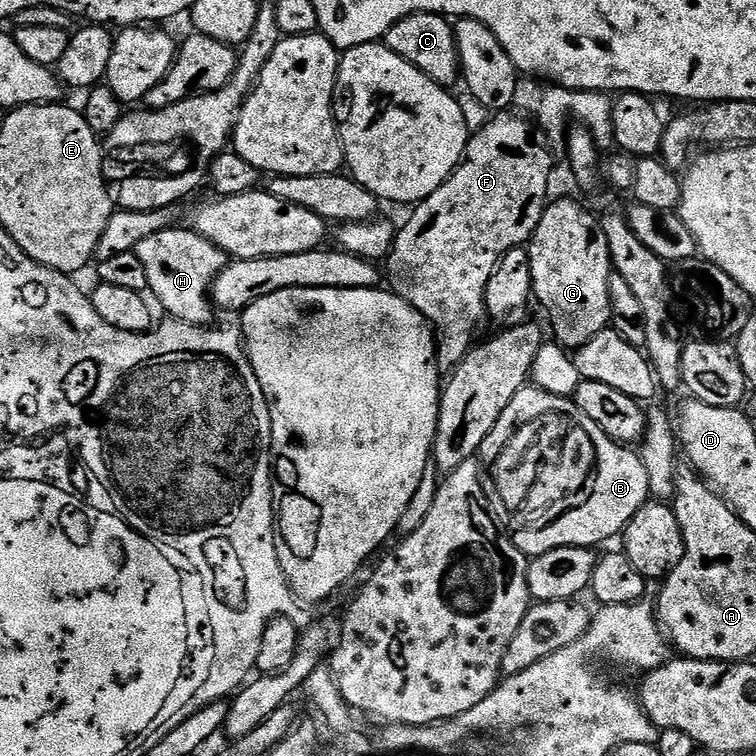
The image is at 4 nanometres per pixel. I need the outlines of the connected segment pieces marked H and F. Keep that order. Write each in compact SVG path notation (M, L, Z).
M177 226L150 234L150 238L138 242L135 254L146 270L148 292L156 295L155 303L160 303L171 319L197 326L213 323L212 283L220 277L226 263L225 252L213 240L207 240L195 230L187 232L183 226Z
M512 114L493 115L483 128L471 133L468 145L464 151L464 158L461 160L460 165L448 177L447 182L442 186L438 186L438 190L434 190L434 194L430 194L425 200L421 200L419 204L411 209L412 217L404 225L399 225L398 231L395 233L395 243L392 245L391 252L386 257L386 265L388 264L388 268L392 271L393 276L392 284L390 284L391 291L402 297L410 306L414 306L414 310L418 310L427 318L428 323L432 326L436 341L436 362L441 369L445 368L444 370L458 367L463 362L464 357L472 351L474 341L477 339L477 337L475 338L476 327L482 322L485 323L486 320L484 299L486 298L486 290L488 289L488 283L494 274L494 270L500 265L500 260L507 252L515 248L523 248L527 245L528 241L532 239L534 230L538 230L538 222L542 222L542 214L550 203L548 183L552 180L551 154L553 155L553 153L542 143L541 137L538 135L537 129L534 127L531 119L525 118L520 114L515 114L516 116L508 115Z

